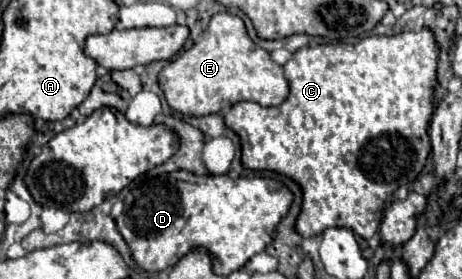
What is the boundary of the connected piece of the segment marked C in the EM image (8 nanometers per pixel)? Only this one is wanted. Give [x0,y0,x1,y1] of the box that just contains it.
[225,30,437,238]

